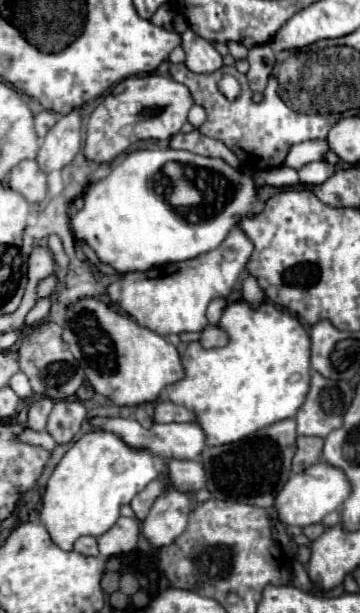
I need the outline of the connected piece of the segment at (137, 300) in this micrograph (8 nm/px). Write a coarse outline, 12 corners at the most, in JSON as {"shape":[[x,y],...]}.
{"shape":[[240,226],[172,274],[128,272],[108,296],[160,336],[200,332],[252,250]]}

